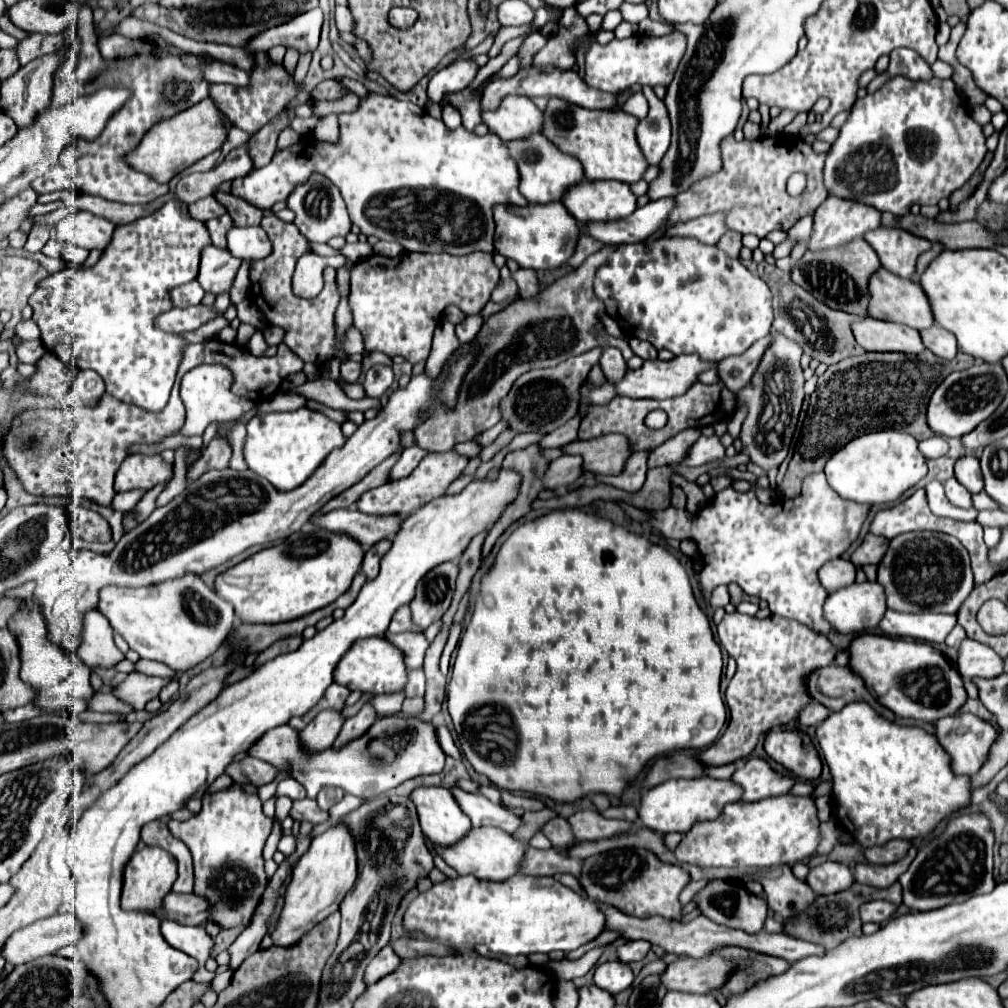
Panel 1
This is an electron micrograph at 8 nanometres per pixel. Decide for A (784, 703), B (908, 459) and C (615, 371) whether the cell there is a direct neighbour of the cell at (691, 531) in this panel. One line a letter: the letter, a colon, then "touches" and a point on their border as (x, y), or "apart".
A: touches (801, 623)
B: touches (840, 495)
C: apart

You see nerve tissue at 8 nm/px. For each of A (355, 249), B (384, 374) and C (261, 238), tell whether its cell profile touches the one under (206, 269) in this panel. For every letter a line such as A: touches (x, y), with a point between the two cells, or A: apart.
A: apart
B: apart
C: touches (233, 254)

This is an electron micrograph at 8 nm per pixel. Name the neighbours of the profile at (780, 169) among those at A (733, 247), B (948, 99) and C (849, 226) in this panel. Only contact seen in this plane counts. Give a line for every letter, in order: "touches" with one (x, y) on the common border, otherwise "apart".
A: touches (737, 231)
B: touches (821, 176)
C: touches (820, 203)

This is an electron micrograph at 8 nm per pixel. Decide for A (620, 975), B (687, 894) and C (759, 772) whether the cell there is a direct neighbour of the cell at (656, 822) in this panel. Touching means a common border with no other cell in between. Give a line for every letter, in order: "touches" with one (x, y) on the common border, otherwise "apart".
A: apart
B: apart
C: touches (738, 786)

